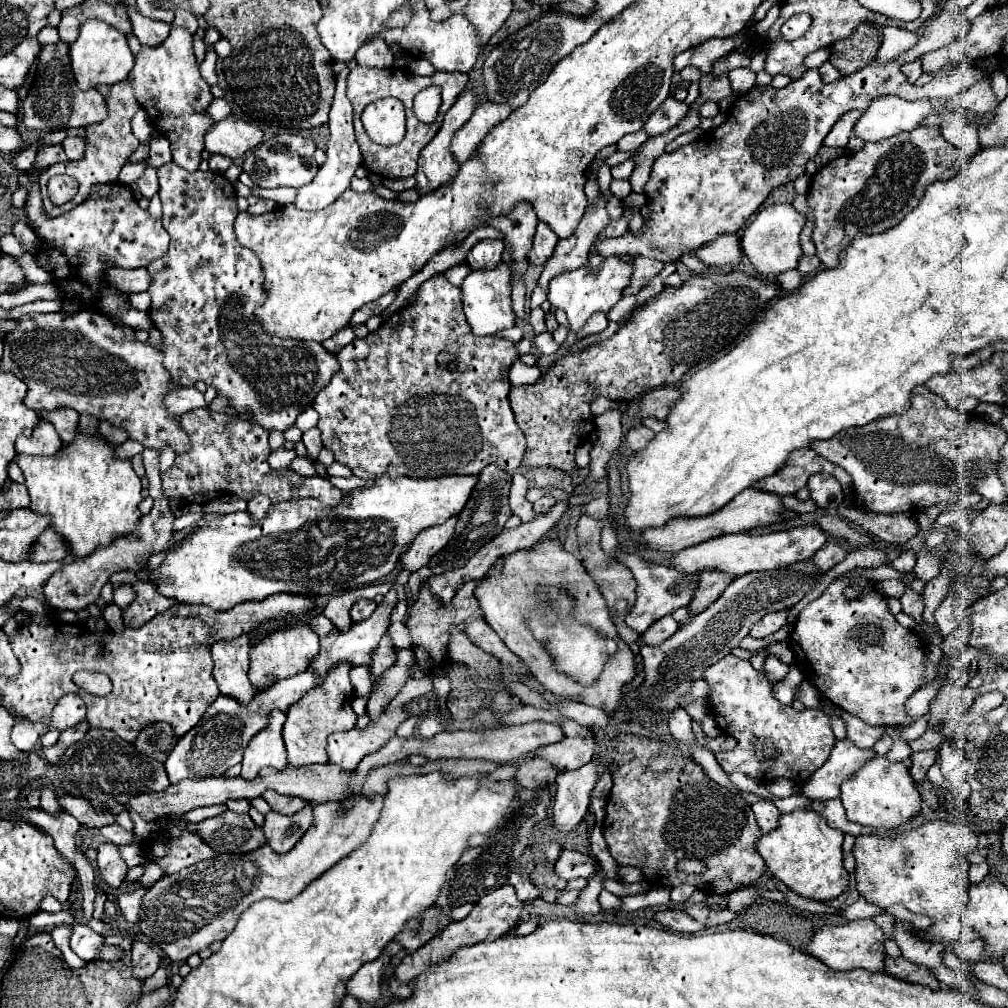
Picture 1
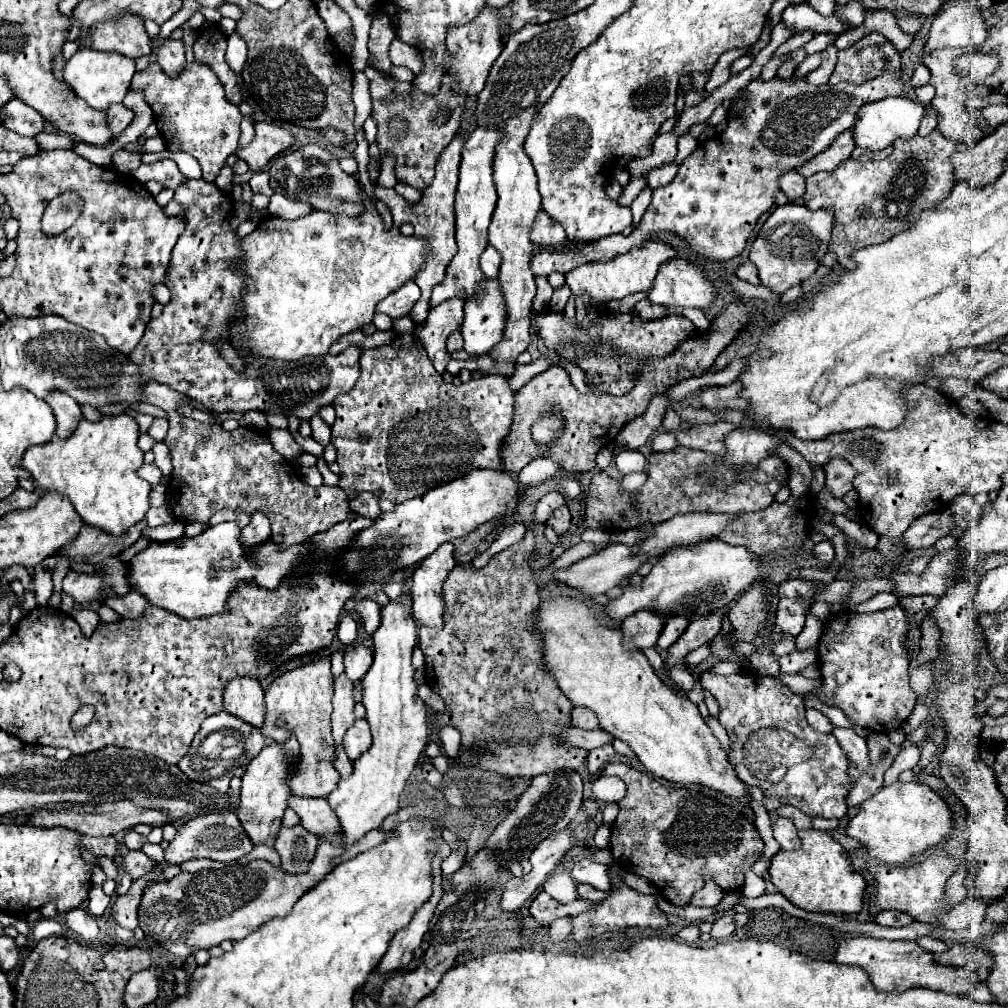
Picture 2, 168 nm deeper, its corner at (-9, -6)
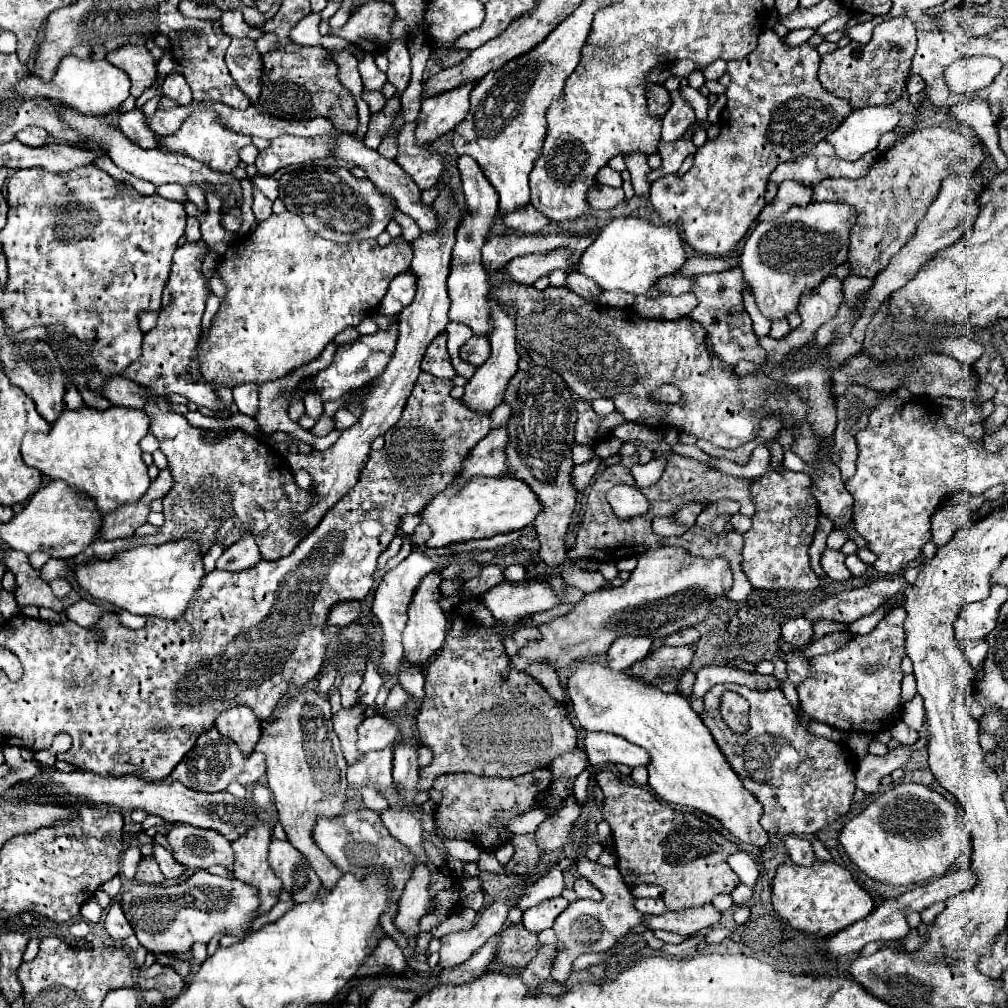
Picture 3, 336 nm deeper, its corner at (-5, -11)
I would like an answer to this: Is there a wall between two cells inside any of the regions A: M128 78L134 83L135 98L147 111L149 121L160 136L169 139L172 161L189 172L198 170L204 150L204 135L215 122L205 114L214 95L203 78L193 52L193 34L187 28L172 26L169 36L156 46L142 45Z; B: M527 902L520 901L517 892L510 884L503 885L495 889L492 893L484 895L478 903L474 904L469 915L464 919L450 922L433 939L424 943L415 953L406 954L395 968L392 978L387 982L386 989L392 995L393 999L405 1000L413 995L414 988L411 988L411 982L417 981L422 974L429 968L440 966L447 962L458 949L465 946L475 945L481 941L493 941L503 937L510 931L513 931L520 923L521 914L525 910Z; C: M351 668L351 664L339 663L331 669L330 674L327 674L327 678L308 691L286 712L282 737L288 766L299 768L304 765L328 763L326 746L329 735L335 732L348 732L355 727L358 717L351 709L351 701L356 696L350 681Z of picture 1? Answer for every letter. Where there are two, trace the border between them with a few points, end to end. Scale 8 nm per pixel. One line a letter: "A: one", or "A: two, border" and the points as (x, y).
A: one
B: one
C: one

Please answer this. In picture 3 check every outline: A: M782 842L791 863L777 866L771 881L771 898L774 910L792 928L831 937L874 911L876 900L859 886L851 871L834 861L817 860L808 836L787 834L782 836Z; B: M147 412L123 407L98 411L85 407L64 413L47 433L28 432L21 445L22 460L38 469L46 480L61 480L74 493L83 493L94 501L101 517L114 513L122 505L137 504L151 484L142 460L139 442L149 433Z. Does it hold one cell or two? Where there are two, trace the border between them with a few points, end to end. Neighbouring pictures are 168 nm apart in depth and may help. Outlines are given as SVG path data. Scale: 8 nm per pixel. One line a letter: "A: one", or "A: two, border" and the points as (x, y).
A: two, border (817, 860), (808, 866), (791, 863)
B: one

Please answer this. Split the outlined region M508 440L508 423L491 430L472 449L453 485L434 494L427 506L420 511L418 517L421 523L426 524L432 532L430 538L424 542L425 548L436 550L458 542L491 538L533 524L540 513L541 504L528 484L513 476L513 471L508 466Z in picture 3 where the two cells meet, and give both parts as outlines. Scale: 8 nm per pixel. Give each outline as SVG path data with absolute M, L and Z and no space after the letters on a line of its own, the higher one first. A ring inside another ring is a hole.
M508 423L495 428L472 449L463 463L460 476L453 485L461 485L475 476L502 477L513 476L508 466L507 444L509 440Z
M511 475L475 476L459 486L451 485L447 490L434 494L418 517L432 532L430 538L424 542L425 548L436 550L449 544L491 538L526 528L533 524L540 510L540 501L523 480Z

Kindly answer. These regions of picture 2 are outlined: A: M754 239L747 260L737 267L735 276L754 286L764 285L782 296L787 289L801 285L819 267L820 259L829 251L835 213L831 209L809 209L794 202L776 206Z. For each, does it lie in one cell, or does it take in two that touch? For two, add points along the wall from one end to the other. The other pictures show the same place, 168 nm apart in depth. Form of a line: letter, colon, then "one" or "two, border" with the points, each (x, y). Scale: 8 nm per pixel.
A: two, border (747, 259), (755, 267), (761, 284)

